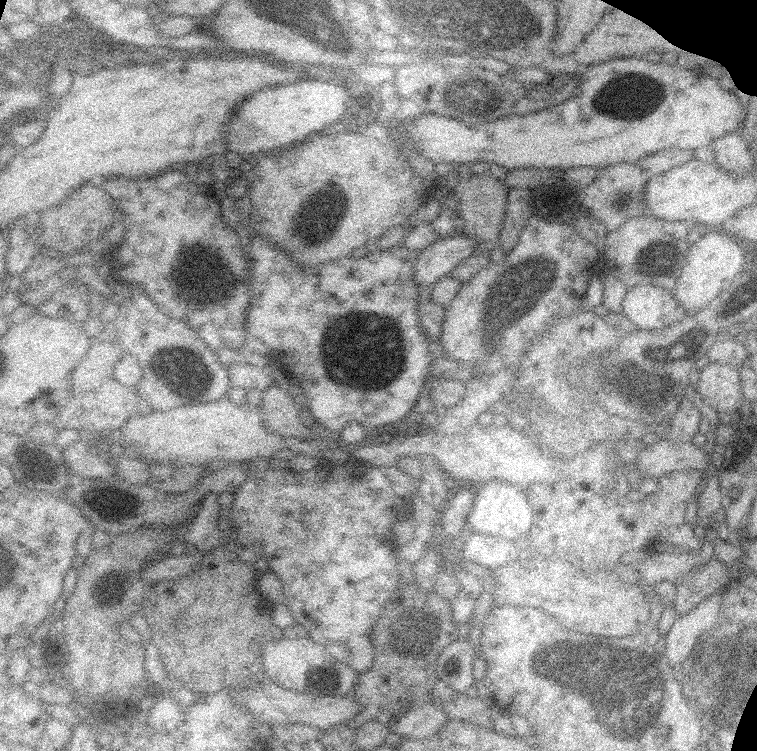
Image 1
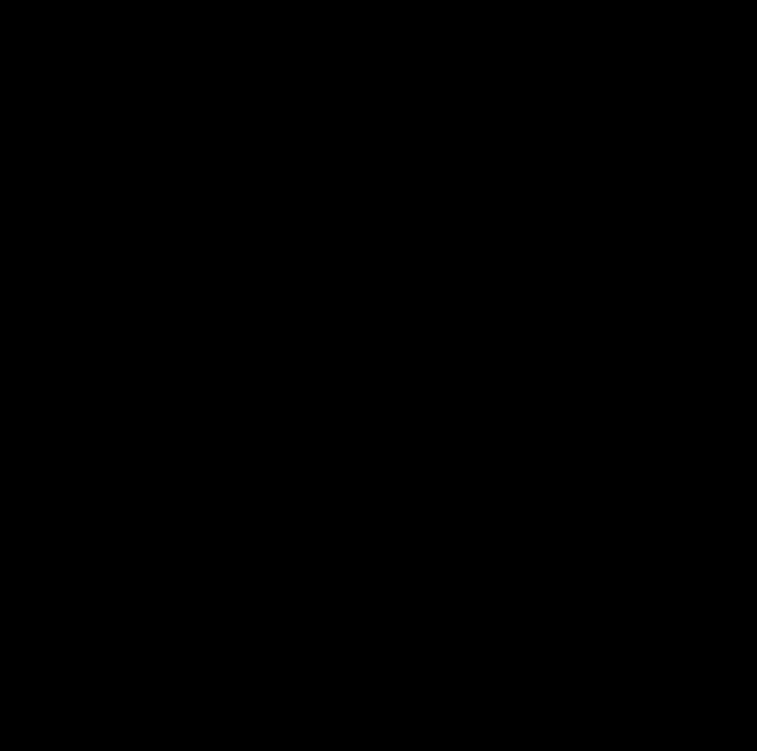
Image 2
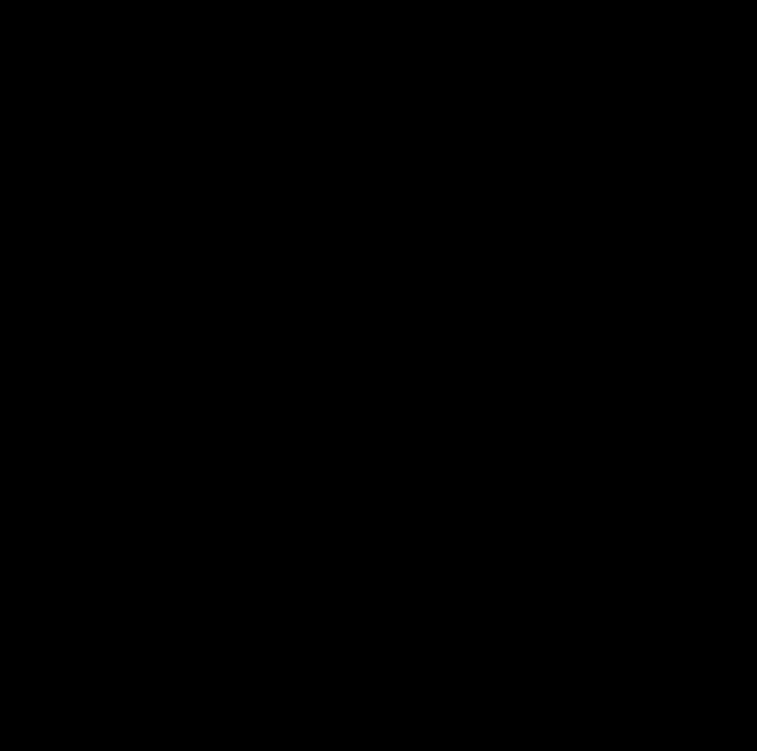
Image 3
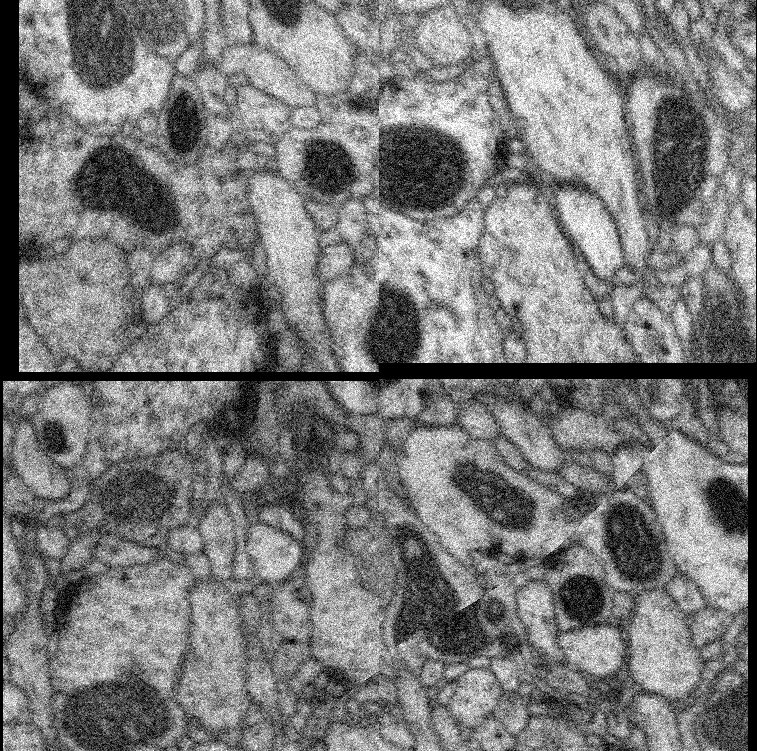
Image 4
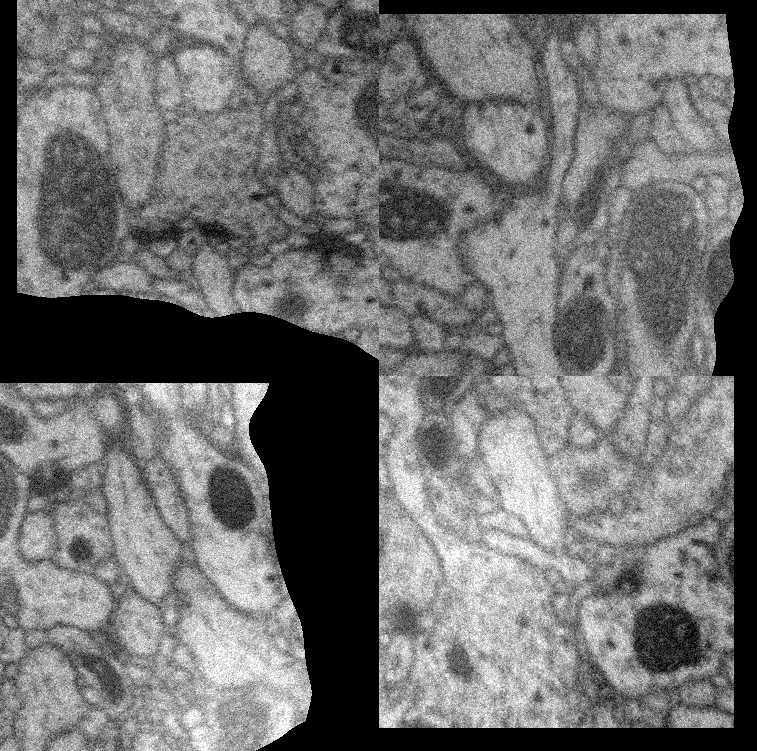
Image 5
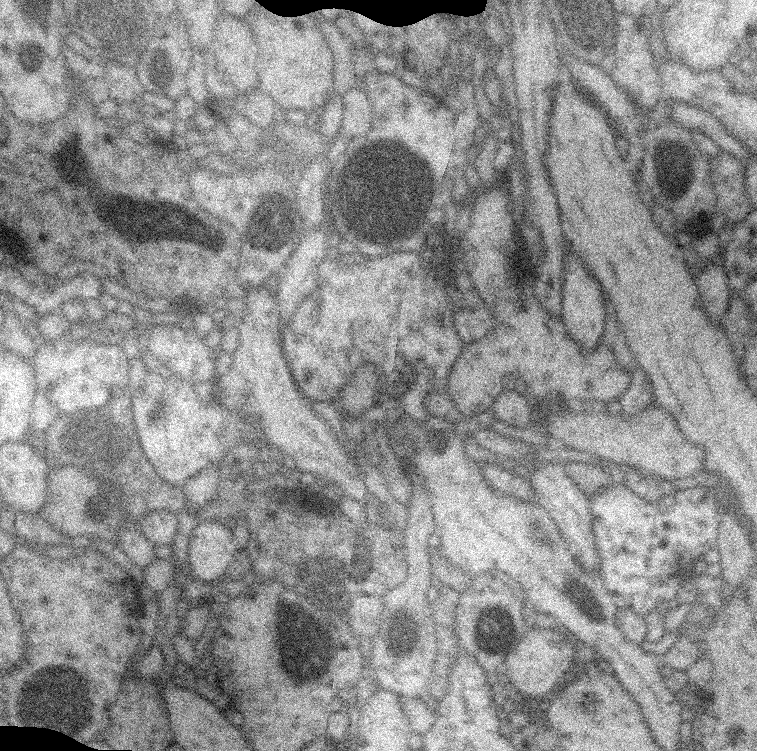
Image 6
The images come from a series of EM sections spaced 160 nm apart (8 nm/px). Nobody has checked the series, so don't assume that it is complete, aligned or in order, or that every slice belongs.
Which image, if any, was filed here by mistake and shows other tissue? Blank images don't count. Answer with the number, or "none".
none

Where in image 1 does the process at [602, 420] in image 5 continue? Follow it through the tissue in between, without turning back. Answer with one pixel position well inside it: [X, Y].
[99, 363]

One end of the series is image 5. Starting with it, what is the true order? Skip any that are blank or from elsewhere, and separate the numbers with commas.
5, 1, 4, 6

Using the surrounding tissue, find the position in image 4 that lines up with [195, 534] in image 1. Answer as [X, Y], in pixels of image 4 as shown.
[175, 244]

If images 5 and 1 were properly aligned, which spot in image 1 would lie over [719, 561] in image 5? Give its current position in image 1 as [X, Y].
[296, 274]

